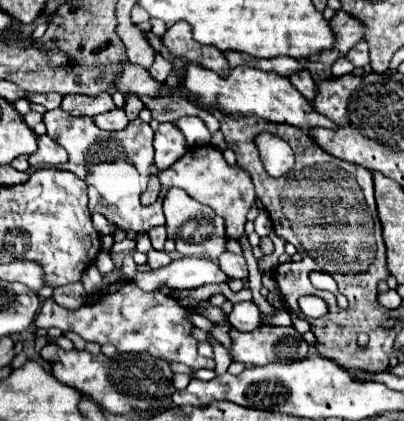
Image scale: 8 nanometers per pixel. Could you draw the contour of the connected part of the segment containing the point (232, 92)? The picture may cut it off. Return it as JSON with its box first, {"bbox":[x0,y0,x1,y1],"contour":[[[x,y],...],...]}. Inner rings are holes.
{"bbox":[184,65,336,129],"contour":[[[190,65],[186,79],[184,79],[184,87],[192,93],[198,93],[198,99],[202,99],[202,103],[206,107],[210,107],[210,103],[216,103],[224,113],[232,113],[232,115],[258,115],[264,121],[270,123],[288,123],[300,129],[314,129],[314,127],[328,127],[328,129],[336,129],[336,125],[320,115],[314,105],[282,75],[278,73],[266,73],[248,65],[240,65],[236,69],[230,71],[230,75],[226,79],[222,79],[220,75],[216,75],[210,69],[204,69],[200,65]]]}

